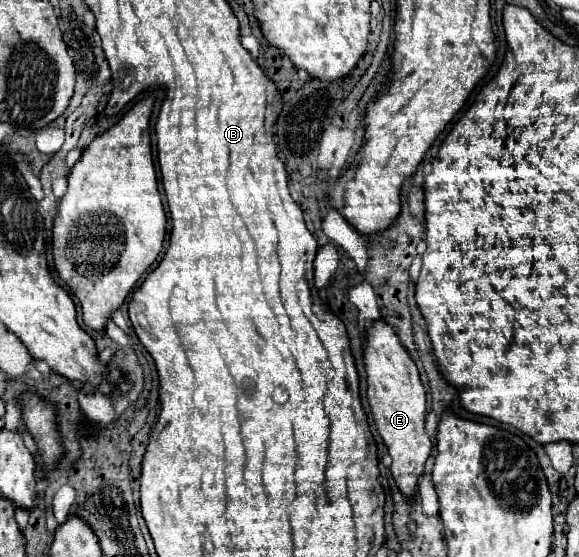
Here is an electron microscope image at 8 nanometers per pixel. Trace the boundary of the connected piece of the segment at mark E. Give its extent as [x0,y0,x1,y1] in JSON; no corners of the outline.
[364,319,432,497]

